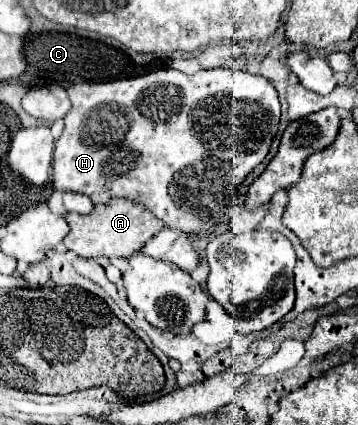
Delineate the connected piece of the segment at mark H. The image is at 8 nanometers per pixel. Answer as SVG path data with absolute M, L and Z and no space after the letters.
M156 70L136 78L124 78L114 82L82 82L68 88L68 96L72 102L70 112L64 118L64 132L56 142L54 150L54 188L58 190L74 190L88 194L94 204L108 202L110 198L132 198L144 204L156 218L160 218L168 228L178 228L186 234L206 234L214 228L214 222L224 222L226 210L220 210L220 198L228 198L236 186L248 176L248 172L258 166L270 150L270 144L278 132L280 122L280 100L274 84L264 76L254 76L242 70L202 70L196 74L182 74L178 70Z

